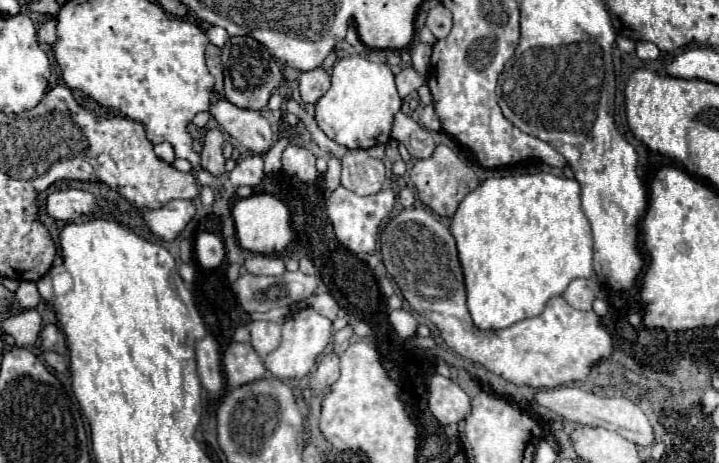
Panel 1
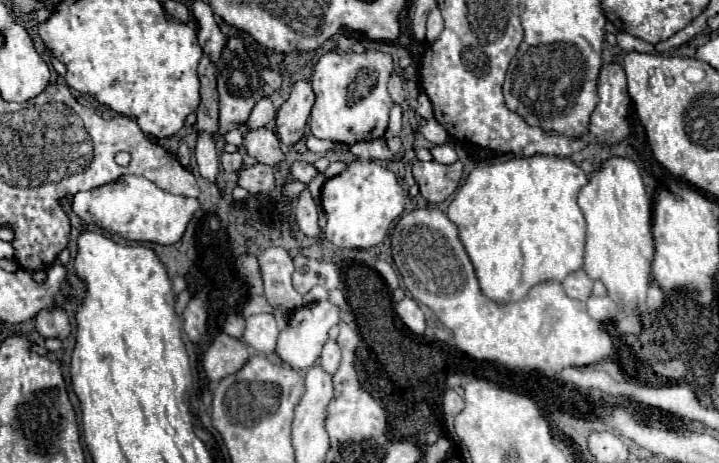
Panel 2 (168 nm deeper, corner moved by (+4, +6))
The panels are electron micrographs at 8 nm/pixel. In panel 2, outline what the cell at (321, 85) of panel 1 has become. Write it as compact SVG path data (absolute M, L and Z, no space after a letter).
M298 80L292 86L290 98L280 106L276 114L276 132L284 144L294 144L302 138L306 120L314 106L314 90L310 80Z

